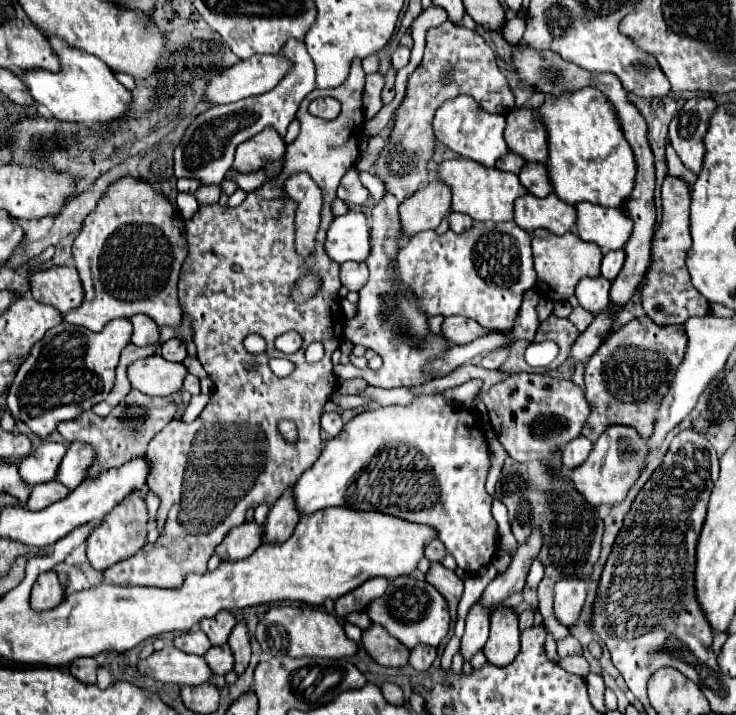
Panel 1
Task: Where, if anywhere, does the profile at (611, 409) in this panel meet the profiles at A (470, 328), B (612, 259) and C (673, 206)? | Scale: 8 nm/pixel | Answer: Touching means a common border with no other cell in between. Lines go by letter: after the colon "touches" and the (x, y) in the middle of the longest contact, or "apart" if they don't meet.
A: apart
B: apart
C: touches (660, 324)

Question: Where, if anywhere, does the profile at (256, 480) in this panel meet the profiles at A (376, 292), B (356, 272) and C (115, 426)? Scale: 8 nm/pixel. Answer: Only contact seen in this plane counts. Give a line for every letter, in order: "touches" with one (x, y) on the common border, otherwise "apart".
A: touches (342, 329)
B: touches (339, 275)
C: touches (156, 434)

